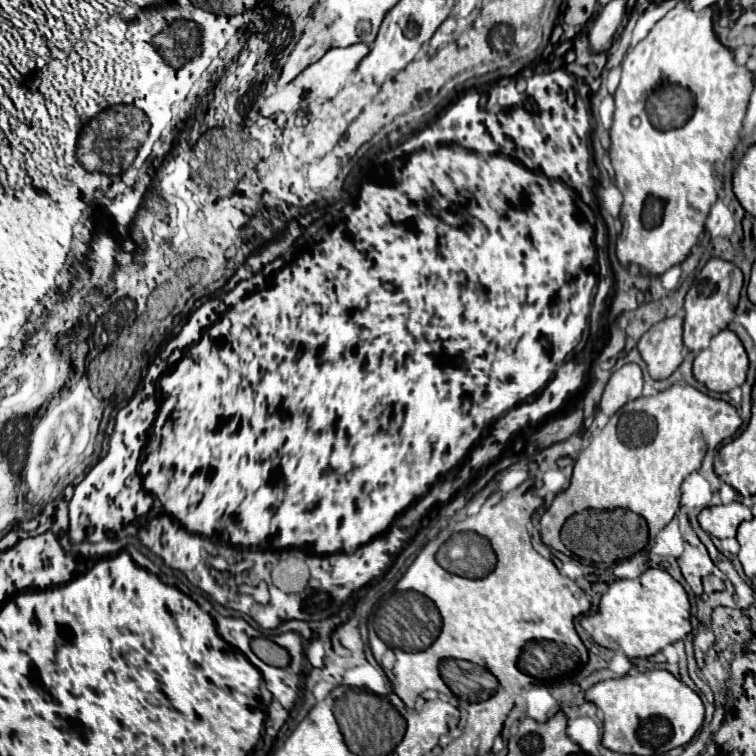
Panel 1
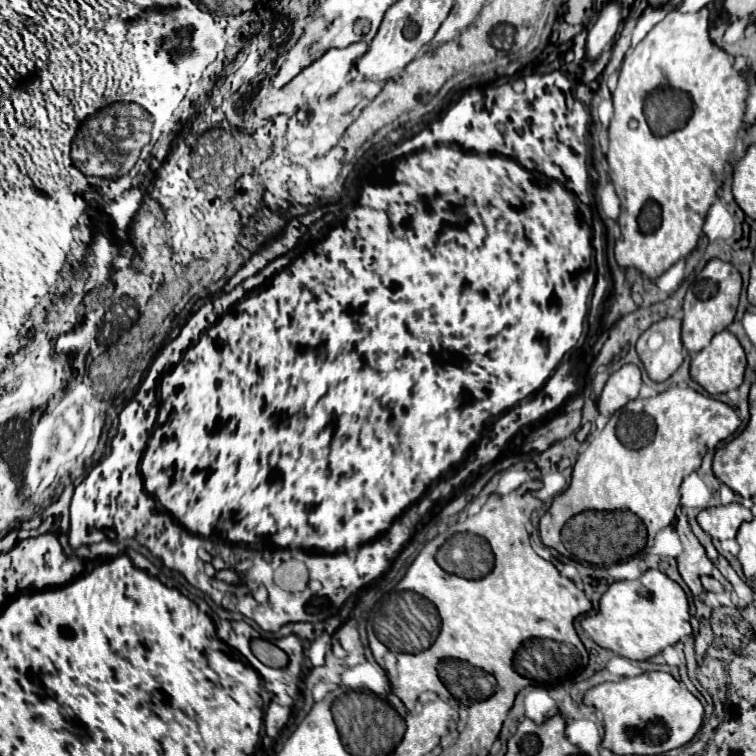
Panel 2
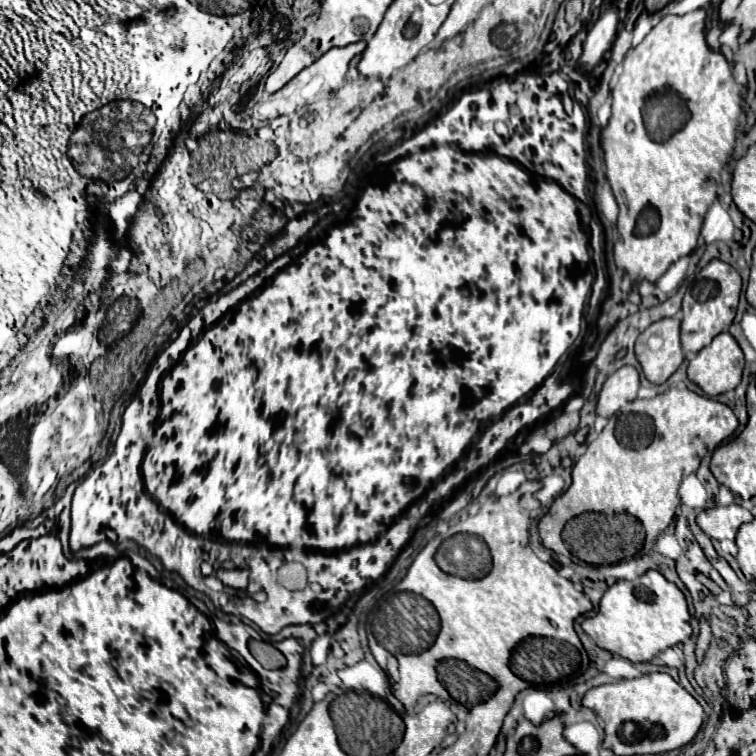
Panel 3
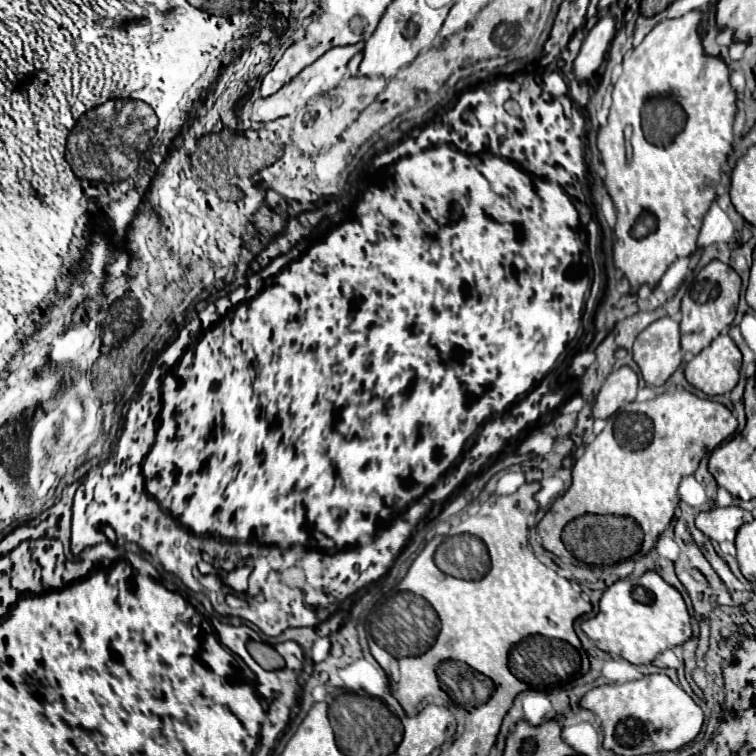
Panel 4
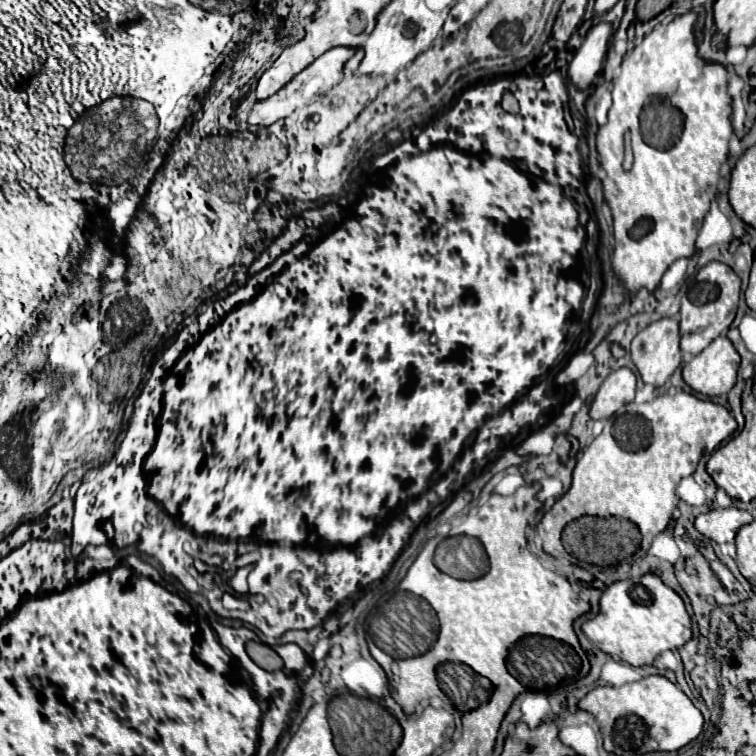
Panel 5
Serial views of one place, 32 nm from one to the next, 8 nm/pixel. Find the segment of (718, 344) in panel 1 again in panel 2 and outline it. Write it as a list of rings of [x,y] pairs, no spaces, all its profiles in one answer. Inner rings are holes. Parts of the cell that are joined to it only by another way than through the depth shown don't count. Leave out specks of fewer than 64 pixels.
[[[728,330],[716,334],[710,346],[700,350],[692,358],[690,366],[692,378],[710,394],[720,394],[738,388],[744,380],[744,370],[744,348],[740,346],[738,338]]]

